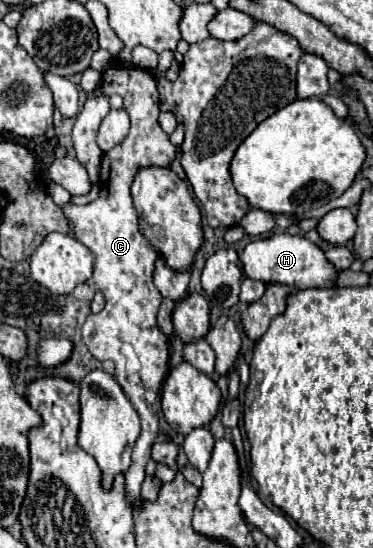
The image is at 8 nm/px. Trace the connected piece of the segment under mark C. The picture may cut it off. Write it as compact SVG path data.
M112 58L102 72L100 86L88 92L86 98L114 92L124 98L124 108L130 116L130 132L122 144L102 156L98 198L86 206L68 202L62 210L70 222L72 236L88 246L92 254L96 254L94 272L86 284L92 290L100 290L106 300L102 312L86 318L82 326L82 340L94 358L114 362L116 380L140 416L142 430L132 448L132 466L126 470L126 494L130 504L136 508L140 504L144 466L150 460L150 446L156 442L158 432L160 388L168 374L168 338L156 324L162 294L152 284L152 274L158 254L138 230L138 214L132 204L130 186L140 168L170 166L176 158L176 146L158 124L160 94L156 88L156 78L150 70L126 66L122 60Z

